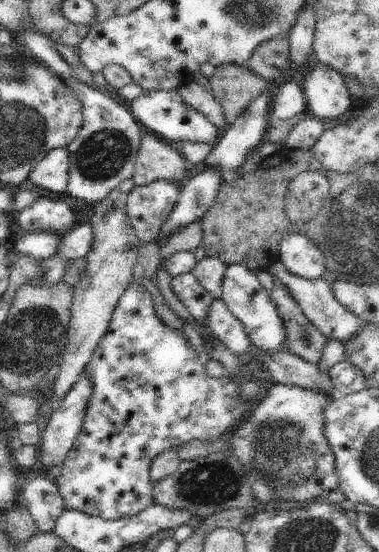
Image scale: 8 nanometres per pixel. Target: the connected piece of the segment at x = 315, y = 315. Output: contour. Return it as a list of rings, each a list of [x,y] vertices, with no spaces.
[[[278,260],[264,270],[273,276],[274,283],[279,281],[279,283],[283,283],[283,285],[289,289],[291,297],[299,303],[301,311],[303,311],[303,314],[308,318],[308,321],[311,321],[328,339],[335,339],[339,342],[349,341],[349,339],[353,339],[353,337],[359,333],[359,329],[363,327],[361,319],[357,317],[355,313],[347,311],[341,303],[335,300],[335,295],[333,295],[329,281],[321,278],[307,280],[297,277],[289,273]]]

